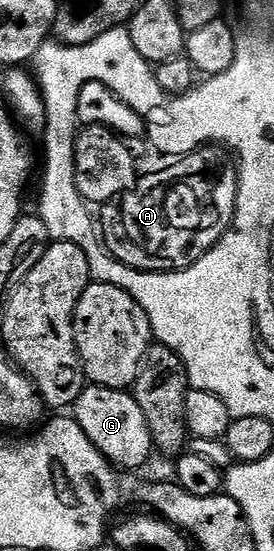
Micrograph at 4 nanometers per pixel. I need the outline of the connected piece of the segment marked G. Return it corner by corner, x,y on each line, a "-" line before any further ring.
86,384
79,399
72,405
71,413
79,427
83,427
87,439
91,439
97,450
118,470
144,470
149,465
155,453
153,436
147,427
147,418
143,416
143,407
139,407
132,392

